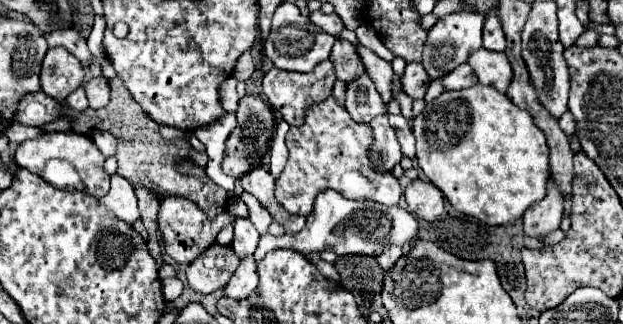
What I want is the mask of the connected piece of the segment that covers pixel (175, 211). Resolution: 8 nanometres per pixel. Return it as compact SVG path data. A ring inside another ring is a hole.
M168 197L160 203L160 213L158 213L158 227L162 231L164 237L164 251L166 255L170 255L172 259L176 259L176 263L192 263L204 249L208 249L214 241L216 235L220 233L220 229L232 219L232 215L228 211L216 215L214 219L208 219L206 213L202 213L190 199L182 199L182 197Z

